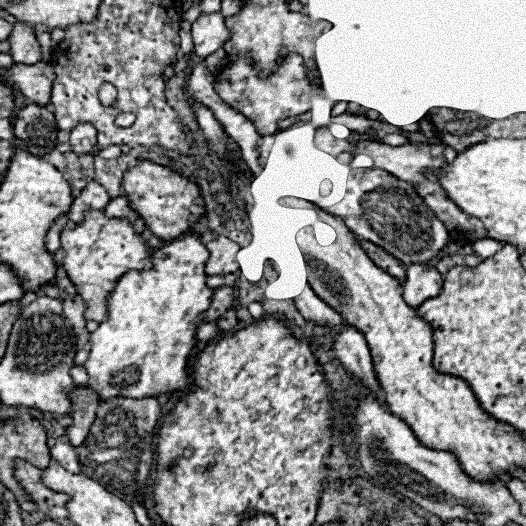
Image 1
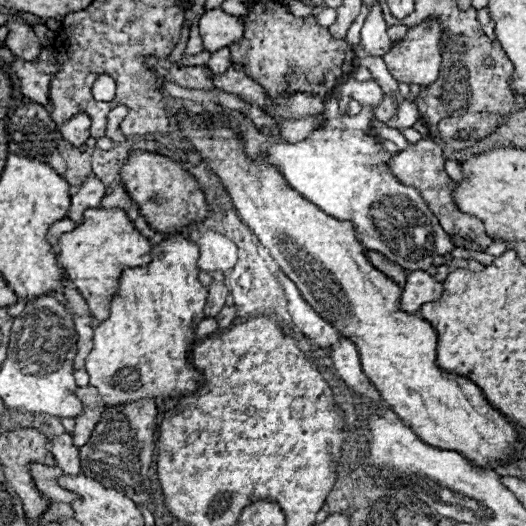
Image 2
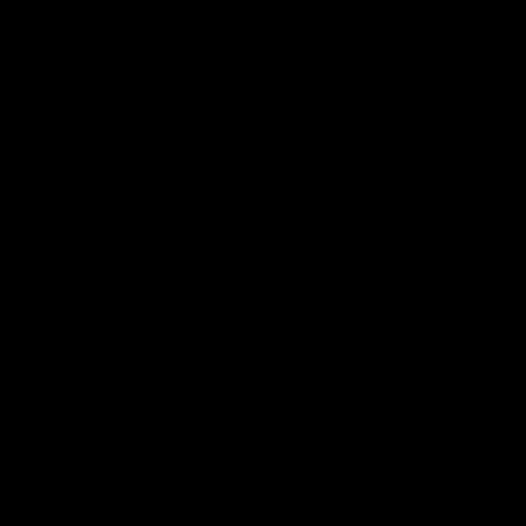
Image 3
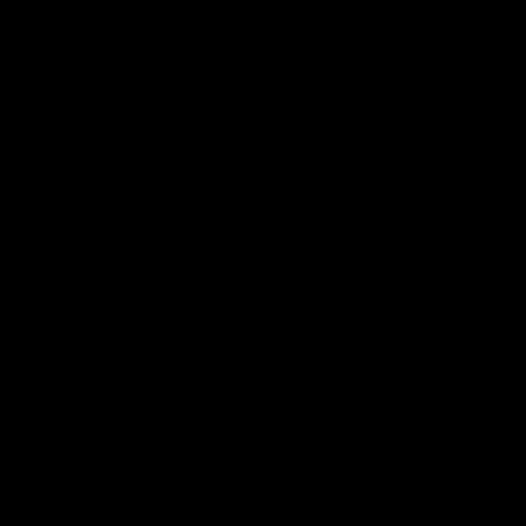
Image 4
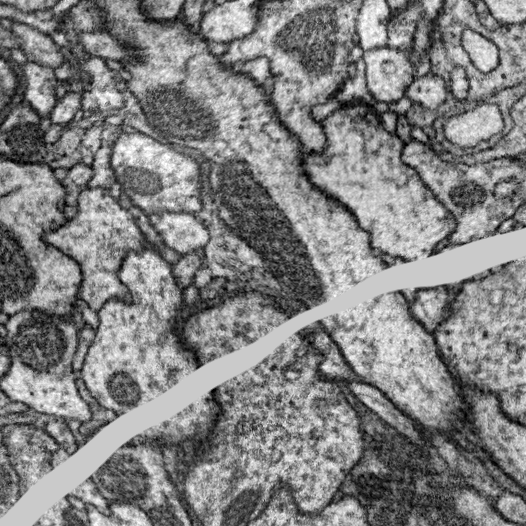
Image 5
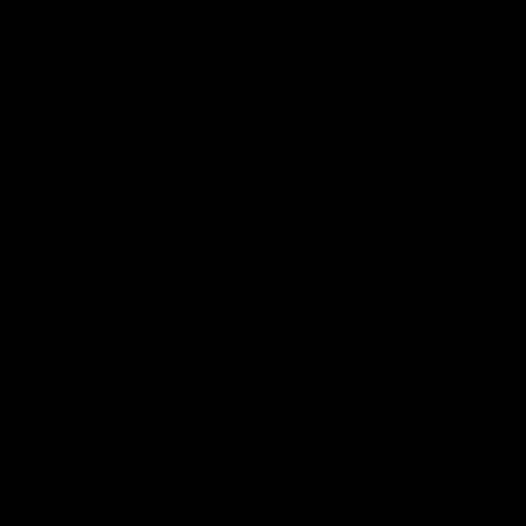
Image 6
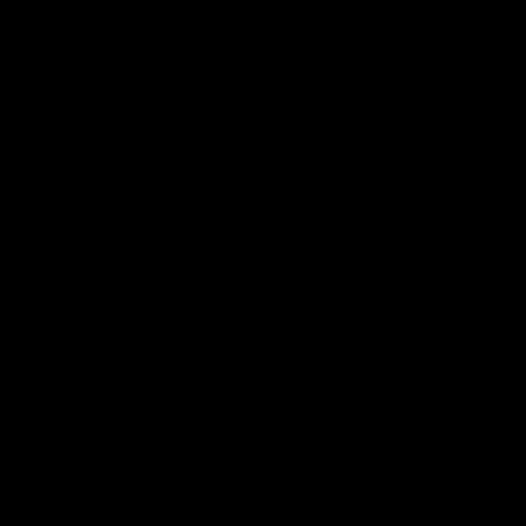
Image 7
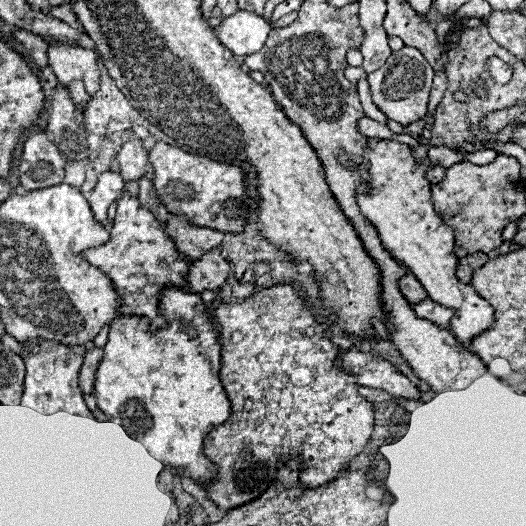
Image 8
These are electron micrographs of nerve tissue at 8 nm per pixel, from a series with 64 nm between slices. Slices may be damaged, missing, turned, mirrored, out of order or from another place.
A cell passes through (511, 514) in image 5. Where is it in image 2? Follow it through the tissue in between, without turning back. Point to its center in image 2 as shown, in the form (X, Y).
(523, 492)

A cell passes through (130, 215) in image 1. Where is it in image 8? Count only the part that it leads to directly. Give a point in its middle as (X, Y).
(132, 161)

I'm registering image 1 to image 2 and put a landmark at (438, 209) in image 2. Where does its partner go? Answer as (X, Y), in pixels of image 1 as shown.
(438, 203)

